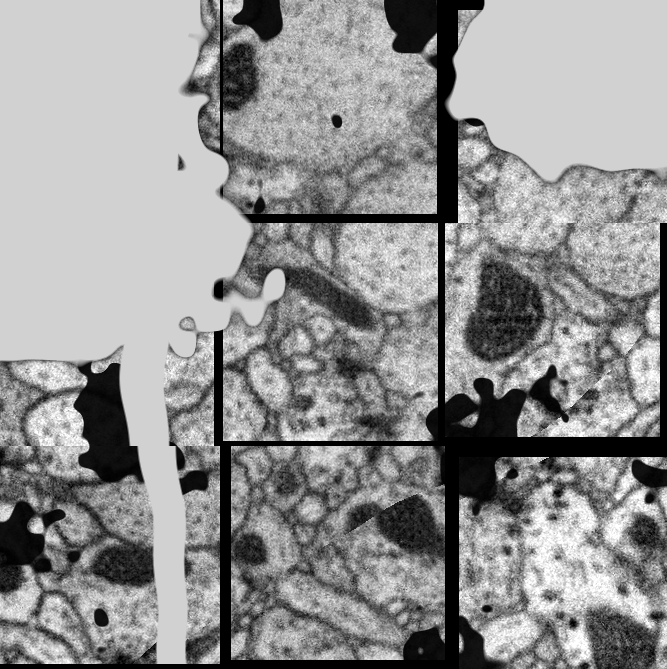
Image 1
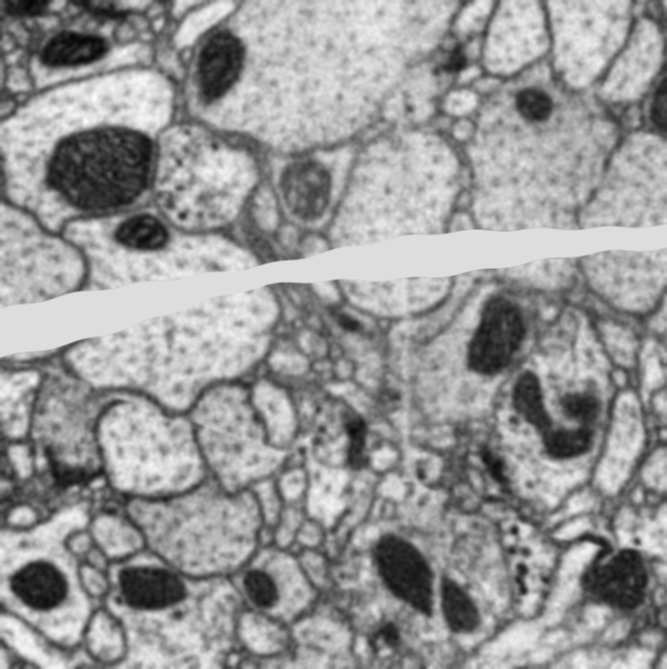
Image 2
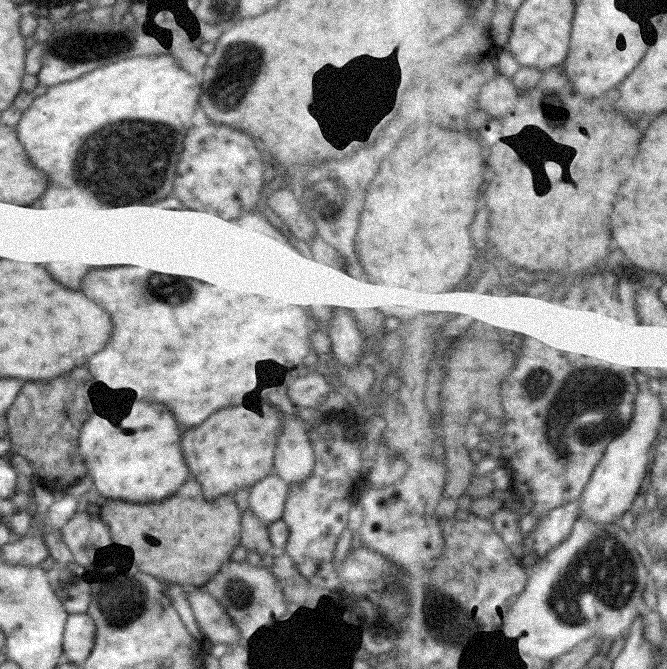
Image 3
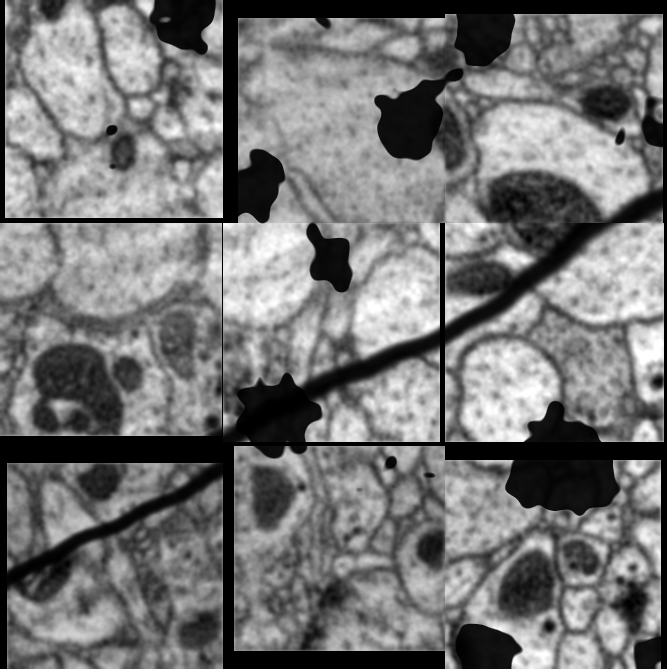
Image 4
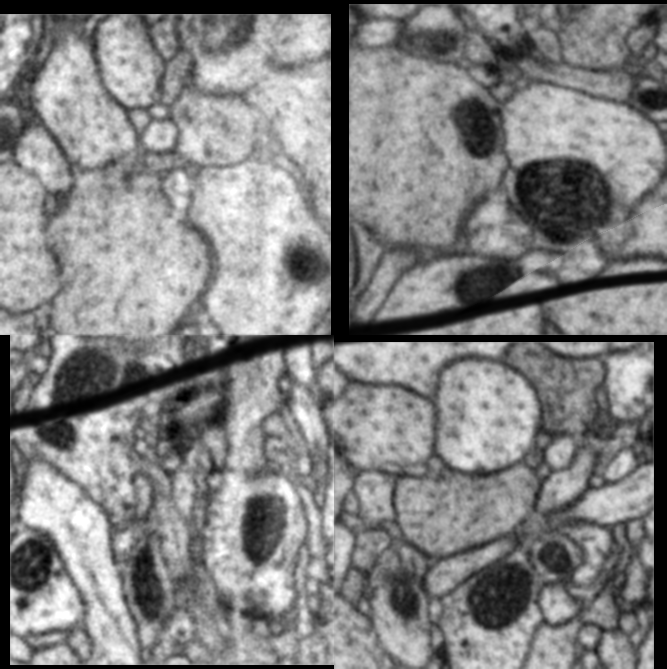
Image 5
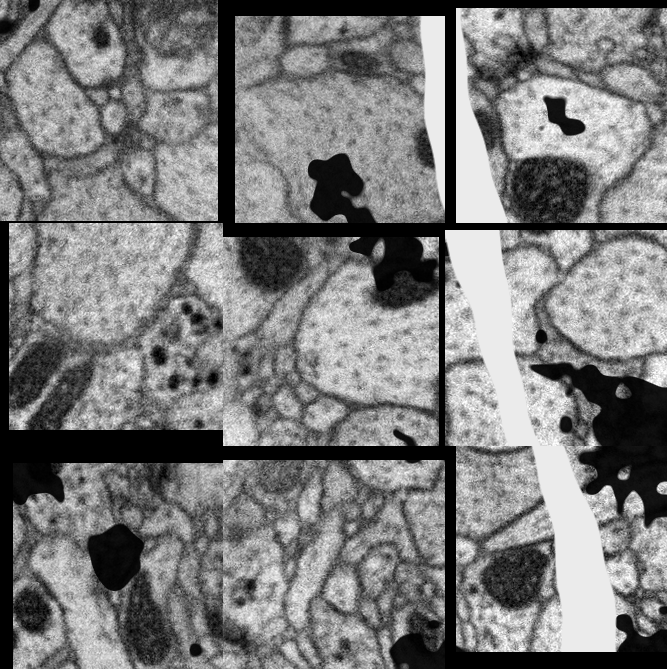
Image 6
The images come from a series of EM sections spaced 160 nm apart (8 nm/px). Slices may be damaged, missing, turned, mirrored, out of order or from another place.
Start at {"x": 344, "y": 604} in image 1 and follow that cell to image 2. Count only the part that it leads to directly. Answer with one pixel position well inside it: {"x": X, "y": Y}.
{"x": 259, "y": 635}

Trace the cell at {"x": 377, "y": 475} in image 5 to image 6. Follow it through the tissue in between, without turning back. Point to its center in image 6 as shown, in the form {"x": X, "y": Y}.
{"x": 389, "y": 527}

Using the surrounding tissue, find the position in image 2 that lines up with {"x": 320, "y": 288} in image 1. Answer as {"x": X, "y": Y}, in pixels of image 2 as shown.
{"x": 309, "y": 291}

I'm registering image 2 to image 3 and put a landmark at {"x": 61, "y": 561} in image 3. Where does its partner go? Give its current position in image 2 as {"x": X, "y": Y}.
{"x": 83, "y": 552}

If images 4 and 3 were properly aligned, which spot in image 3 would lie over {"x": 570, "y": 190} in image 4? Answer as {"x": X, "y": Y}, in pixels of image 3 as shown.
{"x": 107, "y": 133}

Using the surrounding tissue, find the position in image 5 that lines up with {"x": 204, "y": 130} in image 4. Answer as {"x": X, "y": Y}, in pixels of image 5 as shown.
{"x": 210, "y": 146}

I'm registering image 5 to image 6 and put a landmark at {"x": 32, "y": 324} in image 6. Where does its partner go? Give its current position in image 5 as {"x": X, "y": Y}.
{"x": 63, "y": 339}

